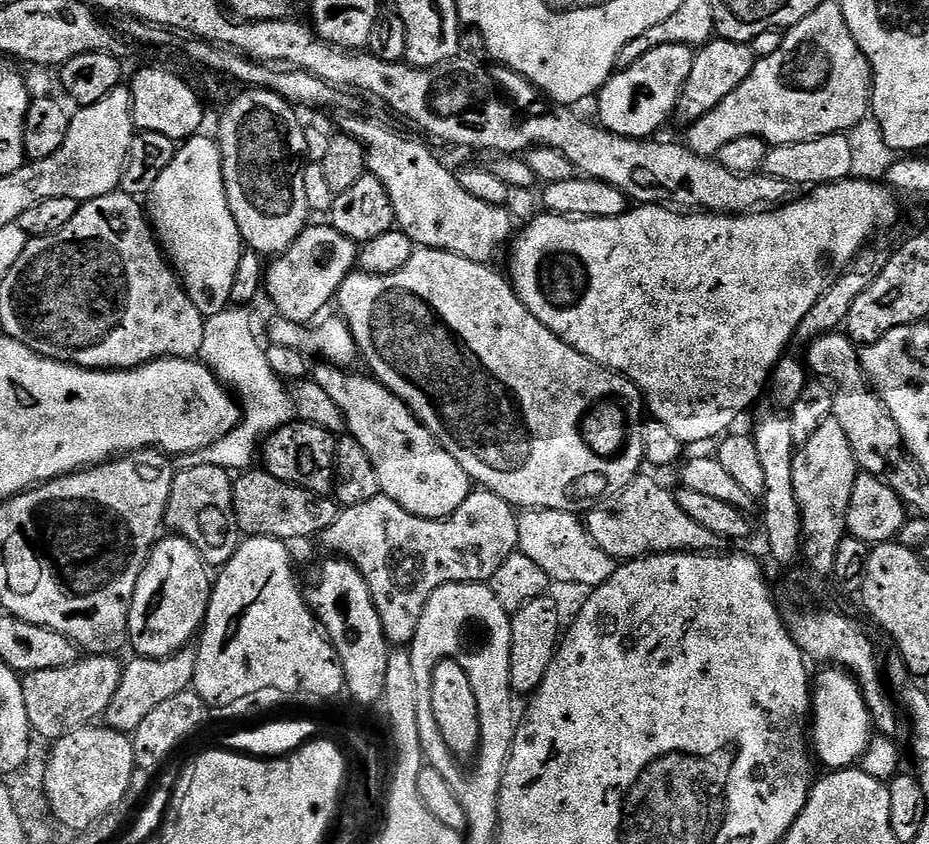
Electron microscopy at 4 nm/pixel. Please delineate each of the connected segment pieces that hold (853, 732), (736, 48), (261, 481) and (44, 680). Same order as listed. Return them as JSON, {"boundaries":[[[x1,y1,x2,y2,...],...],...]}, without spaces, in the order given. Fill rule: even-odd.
{"boundaries":[[[824,672,817,680,815,677,810,692,810,748,815,759,825,764,825,769,851,769,855,765,852,763,865,755,873,735,871,719,861,689,857,685,855,688,842,673]],[[713,38,703,45,692,57,690,78,686,78,684,89,680,92,680,101,676,103,675,115,684,119,685,125,693,124,702,114,710,114,722,98,734,94,750,74,757,58,752,53,751,43,739,44,733,40]],[[248,470,239,479,232,490,232,508,236,511,236,525,245,537,269,536,285,542,308,540,311,536,319,537,333,519,334,512,324,502,306,490,278,482,268,472]],[[89,655,70,667,27,673,20,685,33,732,55,742,74,730,95,725,118,690,122,664,116,659,115,655]]]}

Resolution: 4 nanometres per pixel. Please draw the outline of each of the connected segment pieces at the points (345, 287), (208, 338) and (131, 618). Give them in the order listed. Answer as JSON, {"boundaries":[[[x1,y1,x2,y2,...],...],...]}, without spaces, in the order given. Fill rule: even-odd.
{"boundaries":[[[420,248,419,250,413,251,410,262,406,262,406,266,402,266,402,270,398,270,395,272,395,274,393,274,393,276,366,276,359,270,353,271,352,275,347,276,347,278,342,282,340,291,336,294,335,303,337,305,340,304,341,314,339,313,339,315,342,317,343,323,348,329,348,335,352,338,352,342,358,353,359,359,361,361,364,359,365,366,368,367,370,371,372,371,369,372,371,379,375,380,376,383,381,384,383,388,387,388,388,391,396,397,396,399,401,400,404,405,410,409,412,415,415,416,416,419,419,420,421,424,423,424,428,433,430,433,436,439,437,445,452,455,458,462,458,466,462,466,462,470,468,475,469,481,476,483,477,480,477,482,480,483,477,485,479,485,481,489,492,492,497,496,497,498,503,500,505,504,516,510,540,509,542,511,564,511,571,512,573,514,587,514,591,512,592,509,595,508,597,504,601,503,601,501,603,501,605,498,611,497,613,494,619,492,627,481,633,479,633,477,637,475,638,469,636,469,636,460,638,464,638,456,637,453,635,456,634,453,628,452,629,450,624,450,611,460,600,460,595,462,592,454,590,454,586,445,584,444,583,434,581,432,581,424,587,413,601,402,607,401,609,398,616,398,612,397,616,395,633,395,634,389,632,385,624,379,623,376,617,376,593,364,591,360,581,358,581,356,575,352,573,348,569,348,568,345,563,344,563,342,561,342,558,337,552,335,552,333,541,327,541,325,537,323,537,321,533,319,533,317,529,315,529,313,525,311,523,307,521,307,517,297,515,296,515,293,513,292,513,289,509,286,509,283,505,280,505,277,503,280,502,277,498,276,494,272,491,272,490,269,491,267,489,267,488,264,475,264,474,261,467,260,465,256,456,256,453,254,453,252,440,252,437,248]],[[229,306,204,321,199,359,207,364,225,389,234,393,242,413,242,426,234,429,218,442,214,442,210,447,192,453,191,467,209,464,225,468,230,474,251,469,252,459,255,456,257,459,258,449,264,441,280,428,293,423,294,404,292,408,292,400,284,389,287,388,285,381,277,377,270,368,265,349,260,346,255,334,252,333,252,316,248,311,249,309,244,306]],[[175,534,157,539,156,545,148,553,148,561,136,583,134,598,128,615,128,644,137,657,145,660,165,660,181,648,189,647,199,633,204,616,208,612,208,603,212,597,213,577,208,577,209,569,204,560,194,550,192,544]]]}

